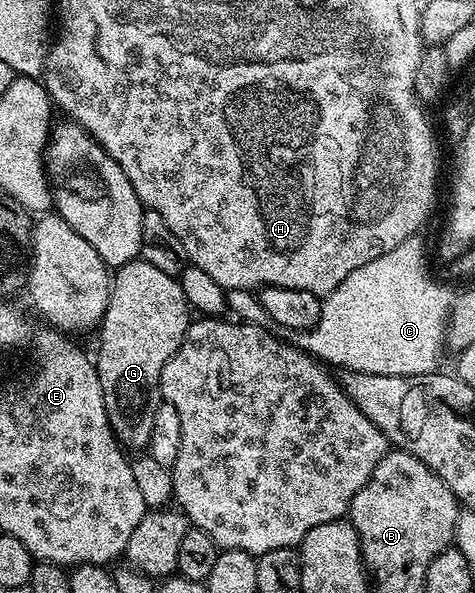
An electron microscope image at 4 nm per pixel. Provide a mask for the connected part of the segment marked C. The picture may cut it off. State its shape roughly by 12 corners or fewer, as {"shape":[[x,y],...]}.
{"shape":[[422,234],[353,269],[298,346],[429,375],[453,299]]}

